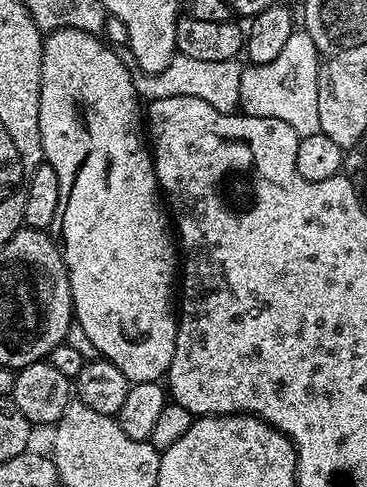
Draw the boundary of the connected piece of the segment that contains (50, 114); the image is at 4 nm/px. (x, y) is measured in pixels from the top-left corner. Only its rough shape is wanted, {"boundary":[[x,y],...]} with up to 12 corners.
{"boundary":[[46,33],[39,129],[74,323],[173,362],[177,240],[137,80]]}

